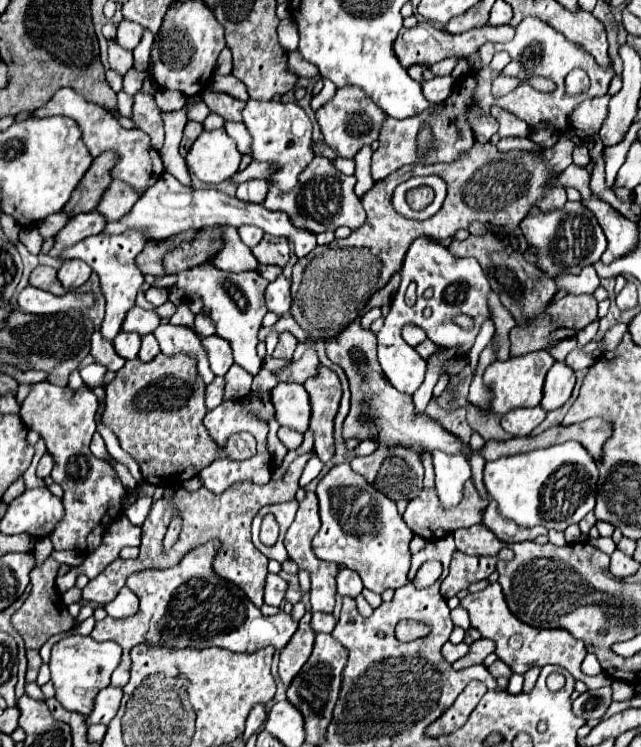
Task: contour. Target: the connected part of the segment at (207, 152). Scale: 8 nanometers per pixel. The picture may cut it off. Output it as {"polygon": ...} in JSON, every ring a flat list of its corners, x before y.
{"polygon":[[224,128,202,132,186,154,188,168,192,174,206,182,218,184,228,180,240,164,242,154,236,148,236,142,226,134]]}

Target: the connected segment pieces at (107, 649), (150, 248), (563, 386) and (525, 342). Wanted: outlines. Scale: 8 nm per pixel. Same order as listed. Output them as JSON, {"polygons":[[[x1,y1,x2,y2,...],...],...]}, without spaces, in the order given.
{"polygons":[[[72,636,62,638,52,646,52,658,50,658,50,672,52,672,52,684,56,688,56,700,70,712,90,714,94,696,98,690,106,688,110,684,110,676,120,664,122,658,122,646,116,642,98,642,90,636]],[[186,230,182,234,176,234,174,238,164,238,164,240,150,240,142,254,136,258,136,266,142,270,142,274,152,274,152,276,162,276,162,258,178,246,178,242,192,242,196,238,198,230]],[[556,362,550,372,546,374,546,382,544,382,544,398,540,402,540,406,550,412,556,410,560,406,566,404,566,400,570,398,572,390,574,390,574,372,564,364,564,362]],[[568,294,558,302,550,302,546,306,546,310,540,314,540,318,528,326,514,326,510,330,510,356,524,356,528,352,534,350,544,350,550,344,554,344,556,340,564,340,564,338,572,338,574,330,582,330,586,324,590,324,592,320,598,318,597,310,598,301,592,294,582,294,582,296,574,296]]]}

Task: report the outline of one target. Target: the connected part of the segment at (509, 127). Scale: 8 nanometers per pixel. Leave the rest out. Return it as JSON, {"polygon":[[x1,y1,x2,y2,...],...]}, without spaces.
{"polygon":[[497,106,491,108,490,113,499,123,498,134,501,138,524,137,529,134,529,128,526,122,520,120,515,115,501,110,501,108]]}

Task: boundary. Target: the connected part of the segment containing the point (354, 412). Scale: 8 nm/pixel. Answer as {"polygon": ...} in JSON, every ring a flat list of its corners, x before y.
{"polygon":[[352,322,338,338,326,340,326,354,328,358,338,364,350,382,350,412,344,420,342,436,344,440,356,438,358,442,374,438,380,446,406,446,414,448,418,454,424,450,434,452,442,450,446,454,464,454,466,450,472,456,472,448,466,446,458,436,448,432,438,420,430,418,426,412,416,414,412,396,402,394,386,382,386,376,382,374,382,368,376,358,376,336,370,330,364,330,360,322]]}

